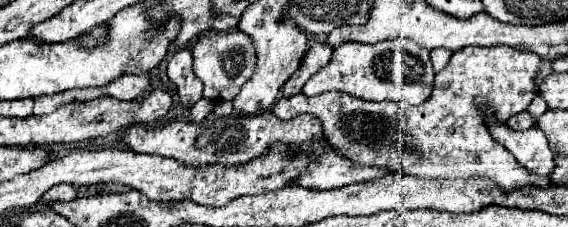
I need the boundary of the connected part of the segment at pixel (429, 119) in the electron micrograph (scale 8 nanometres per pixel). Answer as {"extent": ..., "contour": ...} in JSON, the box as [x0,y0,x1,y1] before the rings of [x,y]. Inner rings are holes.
{"extent":[272,47,550,191],"contour":[[[464,47],[462,51],[452,53],[450,63],[446,65],[444,71],[438,73],[434,79],[434,91],[430,99],[422,105],[408,105],[408,103],[398,103],[398,101],[362,101],[356,99],[348,93],[340,91],[330,91],[322,93],[318,97],[304,97],[294,95],[288,99],[278,99],[278,103],[272,107],[272,113],[278,115],[280,119],[288,121],[298,117],[300,113],[310,113],[318,117],[324,125],[324,137],[330,143],[334,151],[338,151],[342,157],[350,159],[352,163],[366,165],[366,167],[390,167],[394,173],[408,173],[414,177],[424,177],[424,179],[494,179],[498,181],[498,187],[502,191],[516,191],[518,187],[524,185],[536,185],[536,187],[550,187],[550,177],[546,175],[532,175],[528,173],[516,159],[502,147],[496,139],[490,135],[488,127],[488,117],[486,109],[492,109],[494,115],[492,119],[496,123],[506,123],[508,117],[524,111],[530,101],[534,99],[534,75],[540,69],[540,59],[538,55],[526,53],[526,51],[516,51],[512,47]],[[396,143],[404,143],[410,151],[398,151]]]}

